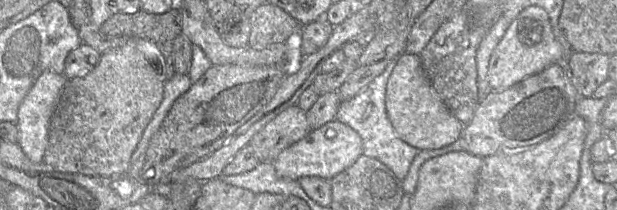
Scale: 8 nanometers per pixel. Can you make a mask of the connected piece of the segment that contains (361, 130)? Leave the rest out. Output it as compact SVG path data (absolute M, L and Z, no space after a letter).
M397 59L390 60L384 71L361 92L349 100L341 101L336 120L348 125L360 135L364 155L382 162L402 181L408 174L413 159L422 150L418 150L400 139L387 115L385 105L386 86L396 62Z

